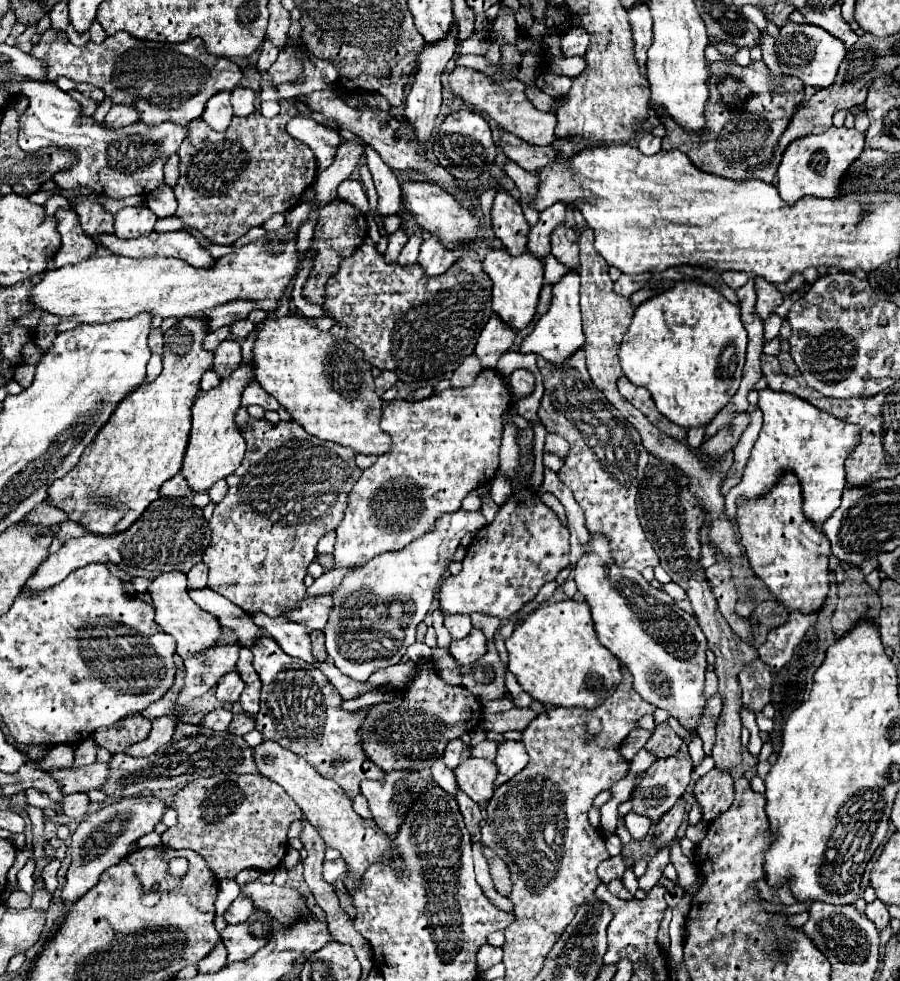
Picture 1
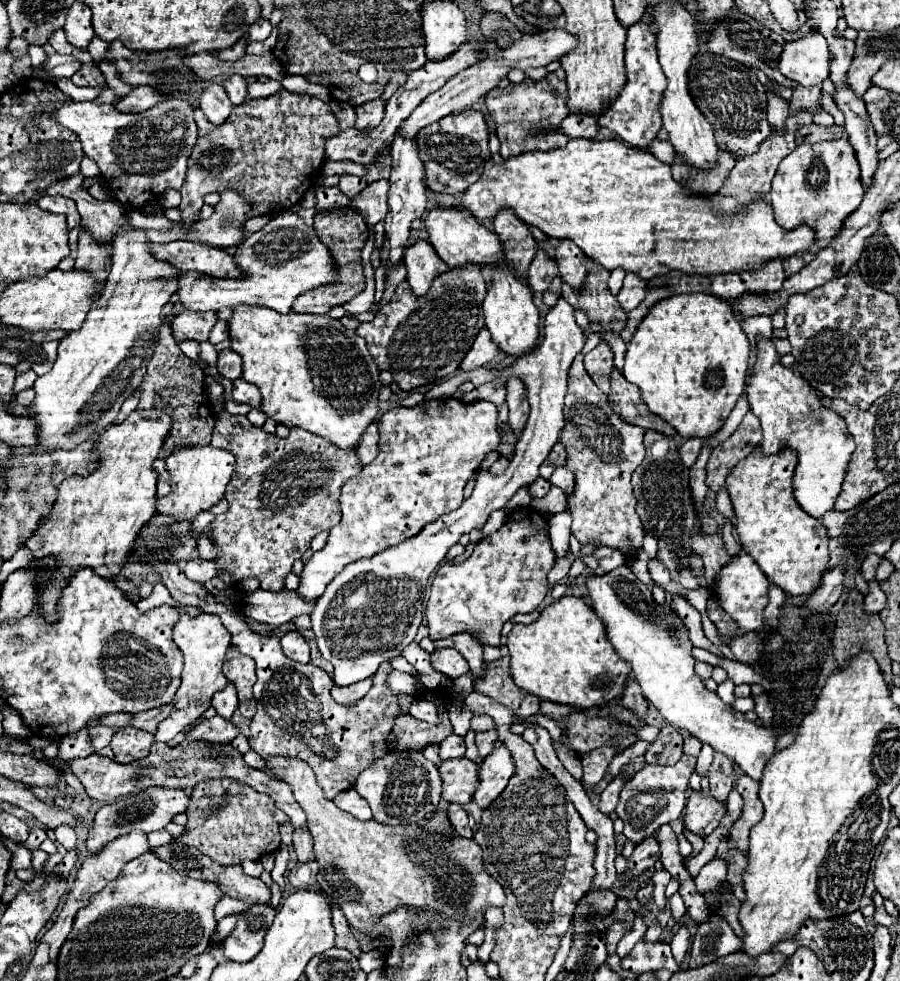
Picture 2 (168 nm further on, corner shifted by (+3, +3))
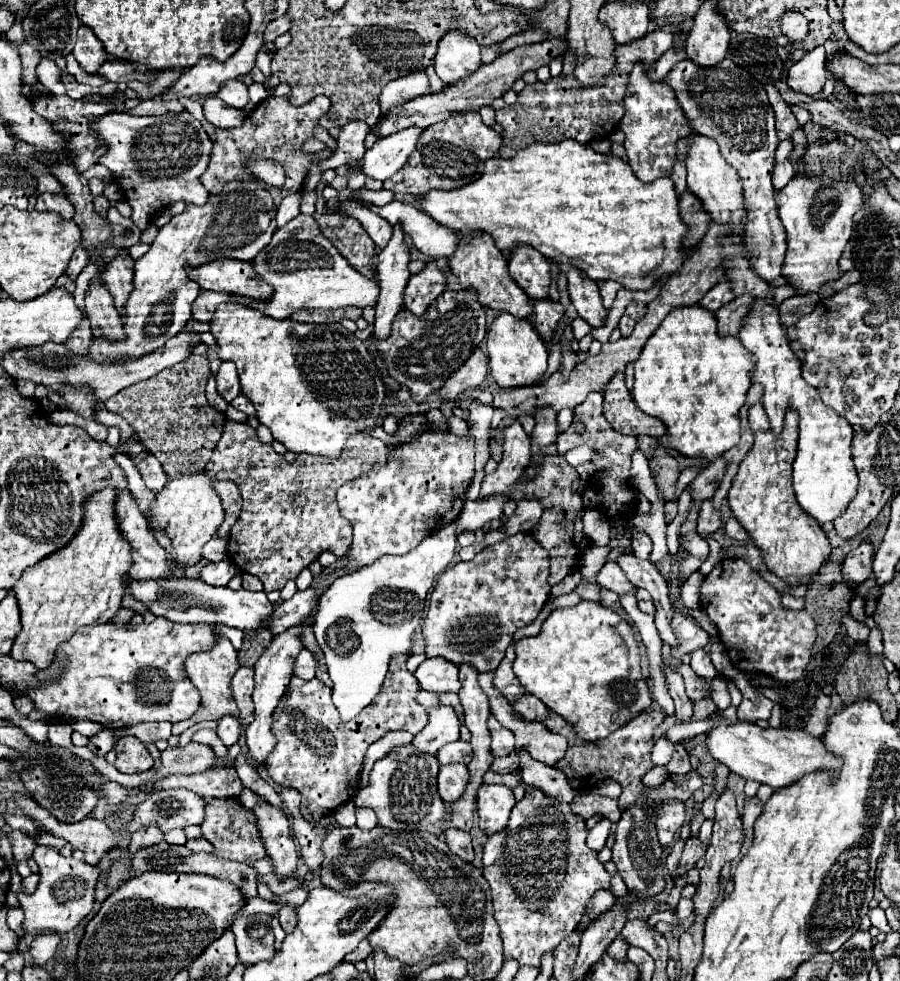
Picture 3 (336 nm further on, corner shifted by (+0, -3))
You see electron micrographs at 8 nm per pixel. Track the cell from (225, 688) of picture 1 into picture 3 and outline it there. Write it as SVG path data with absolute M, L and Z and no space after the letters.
M224 716L218 720L216 732L218 732L220 740L224 742L224 746L232 746L240 738L240 722L236 722L234 716Z

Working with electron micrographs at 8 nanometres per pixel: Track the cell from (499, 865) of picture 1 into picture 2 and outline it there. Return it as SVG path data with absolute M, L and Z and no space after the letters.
M269 756L265 758L265 766L273 776L291 786L295 800L307 814L307 826L315 842L315 858L323 868L317 876L321 890L337 900L349 924L371 936L379 950L385 950L387 936L381 926L375 926L377 918L401 904L424 909L412 932L429 928L431 915L437 910L463 922L477 910L505 904L503 886L485 870L483 848L475 840L459 836L445 840L425 834L419 824L385 826L375 820L361 822L325 798L307 762L287 756Z

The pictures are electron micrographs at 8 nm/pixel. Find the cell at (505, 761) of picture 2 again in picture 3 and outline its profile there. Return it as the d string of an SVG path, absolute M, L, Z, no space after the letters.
M482 784L476 798L480 828L486 836L502 832L508 826L510 812L516 804L512 788L504 784Z

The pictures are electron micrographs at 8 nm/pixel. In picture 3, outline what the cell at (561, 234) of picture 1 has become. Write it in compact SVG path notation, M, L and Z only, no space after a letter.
M570 268L568 270L568 292L570 292L572 306L576 308L582 320L586 320L592 328L604 326L608 310L602 304L602 296L600 296L596 282L586 278L580 270Z

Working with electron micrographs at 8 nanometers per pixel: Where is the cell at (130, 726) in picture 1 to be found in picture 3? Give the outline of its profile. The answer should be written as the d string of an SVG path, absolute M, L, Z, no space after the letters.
M124 736L116 744L116 762L114 766L124 774L138 774L152 768L154 758L148 748L136 736Z

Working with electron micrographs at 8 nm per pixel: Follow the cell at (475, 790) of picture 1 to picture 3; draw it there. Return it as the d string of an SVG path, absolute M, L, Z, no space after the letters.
M446 764L438 772L438 794L446 804L456 802L468 784L468 768L464 764Z

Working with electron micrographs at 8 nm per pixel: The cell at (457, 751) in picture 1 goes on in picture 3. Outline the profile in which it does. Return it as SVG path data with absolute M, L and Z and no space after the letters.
M462 740L446 744L442 750L438 750L436 758L440 764L452 764L452 762L468 764L472 758L472 746L468 742L462 742Z

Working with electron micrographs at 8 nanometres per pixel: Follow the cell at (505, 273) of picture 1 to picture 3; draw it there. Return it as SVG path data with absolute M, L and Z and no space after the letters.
M506 312L496 316L488 332L488 366L492 380L500 388L520 388L540 384L548 368L546 362L548 362L548 350L542 338L536 334L530 320L516 320Z

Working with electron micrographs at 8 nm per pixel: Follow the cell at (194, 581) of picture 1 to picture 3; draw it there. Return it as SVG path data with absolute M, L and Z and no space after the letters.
M222 560L222 562L210 562L208 566L204 566L200 572L200 580L210 586L226 586L236 574L238 574L236 566L230 560Z

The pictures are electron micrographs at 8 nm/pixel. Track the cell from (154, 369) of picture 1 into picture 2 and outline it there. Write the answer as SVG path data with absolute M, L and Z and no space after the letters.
M131 394L127 400L125 400L125 404L121 406L121 410L119 410L119 414L117 414L117 418L115 418L115 422L121 422L123 418L127 418L135 408L137 408L137 402L139 402L139 396L135 396L135 394Z

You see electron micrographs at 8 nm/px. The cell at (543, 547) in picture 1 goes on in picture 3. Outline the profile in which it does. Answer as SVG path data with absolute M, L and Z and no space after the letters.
M530 532L514 534L484 548L472 560L450 566L436 582L422 624L426 658L470 664L480 674L498 668L514 632L532 624L548 602L548 568L548 554Z

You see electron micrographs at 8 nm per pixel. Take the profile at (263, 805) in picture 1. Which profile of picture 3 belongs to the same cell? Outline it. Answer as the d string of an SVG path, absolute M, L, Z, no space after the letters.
M214 798L206 804L206 818L202 822L202 834L204 838L214 846L214 854L222 856L226 860L246 862L252 864L266 856L262 838L256 830L256 816L252 810L246 810L236 798Z

